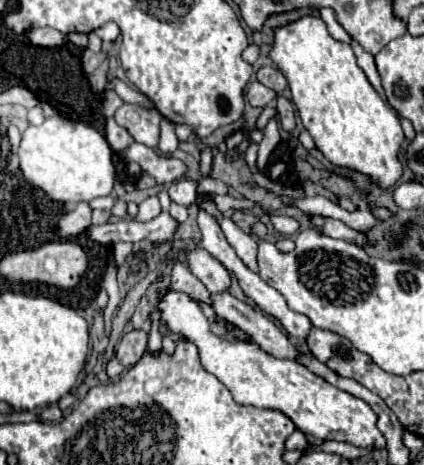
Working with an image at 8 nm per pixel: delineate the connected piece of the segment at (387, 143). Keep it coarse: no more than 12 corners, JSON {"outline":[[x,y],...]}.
{"outline":[[322,18],[278,28],[270,58],[316,148],[384,190],[400,116]]}

